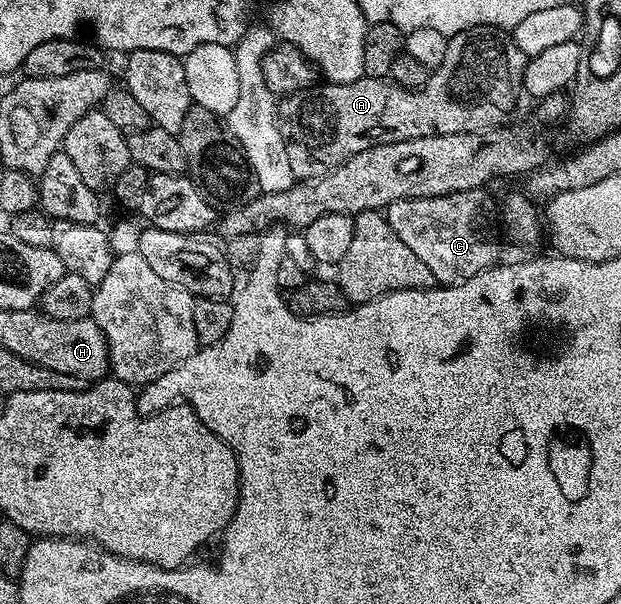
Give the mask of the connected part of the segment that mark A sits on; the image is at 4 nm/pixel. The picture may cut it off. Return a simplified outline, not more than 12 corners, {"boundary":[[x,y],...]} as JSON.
{"boundary":[[478,25],[421,92],[387,77],[278,102],[308,181],[369,147],[506,126],[528,60]]}

